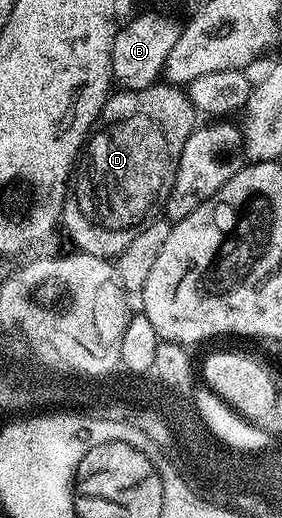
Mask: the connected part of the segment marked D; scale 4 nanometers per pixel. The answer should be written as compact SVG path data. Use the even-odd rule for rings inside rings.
M153 84L141 90L121 89L109 93L100 115L96 117L74 167L68 195L64 198L62 226L68 229L72 242L81 254L115 259L151 222L157 221L176 183L187 137L198 126L198 111L181 87Z

